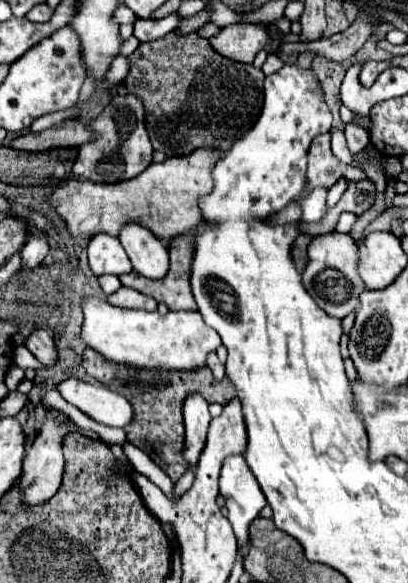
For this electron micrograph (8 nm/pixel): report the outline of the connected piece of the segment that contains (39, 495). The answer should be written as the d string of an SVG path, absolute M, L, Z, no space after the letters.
M46 411L42 429L38 431L32 447L28 449L28 453L24 457L24 469L18 479L26 505L40 505L58 491L58 487L62 483L62 475L64 475L64 437L74 431L78 431L78 427L68 417L62 423L58 423L58 419L54 419L54 413Z

